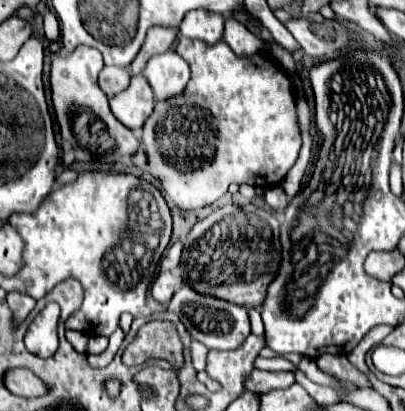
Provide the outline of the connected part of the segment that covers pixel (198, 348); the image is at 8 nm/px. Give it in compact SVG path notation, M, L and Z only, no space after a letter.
M192 341L192 363L194 363L196 371L204 371L204 367L206 367L206 353L208 353L208 349L204 345L200 345L198 341Z

